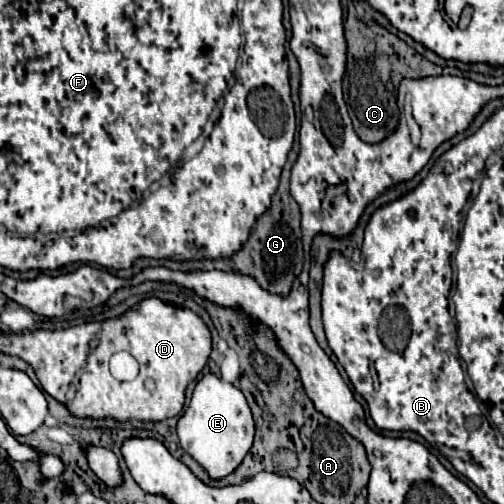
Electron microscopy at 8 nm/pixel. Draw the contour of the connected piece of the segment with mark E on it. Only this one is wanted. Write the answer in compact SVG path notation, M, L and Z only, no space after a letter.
M203 374L195 384L189 406L177 420L181 448L191 454L211 478L223 478L231 474L247 456L253 444L253 434L255 424L243 392L229 382L223 382L215 374Z

